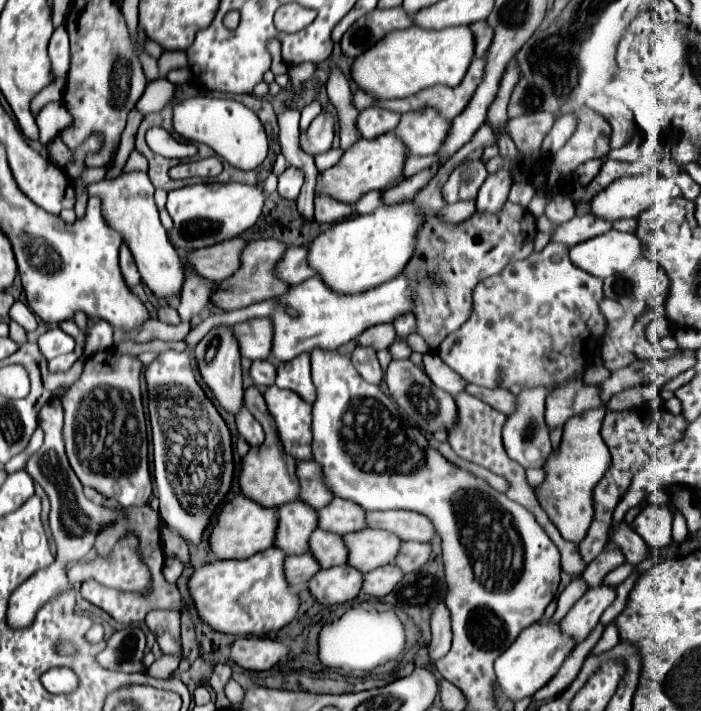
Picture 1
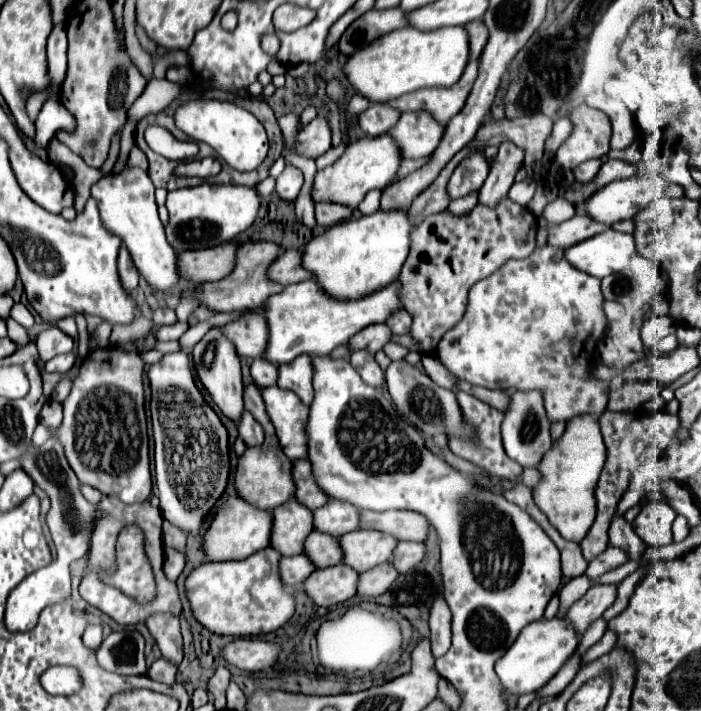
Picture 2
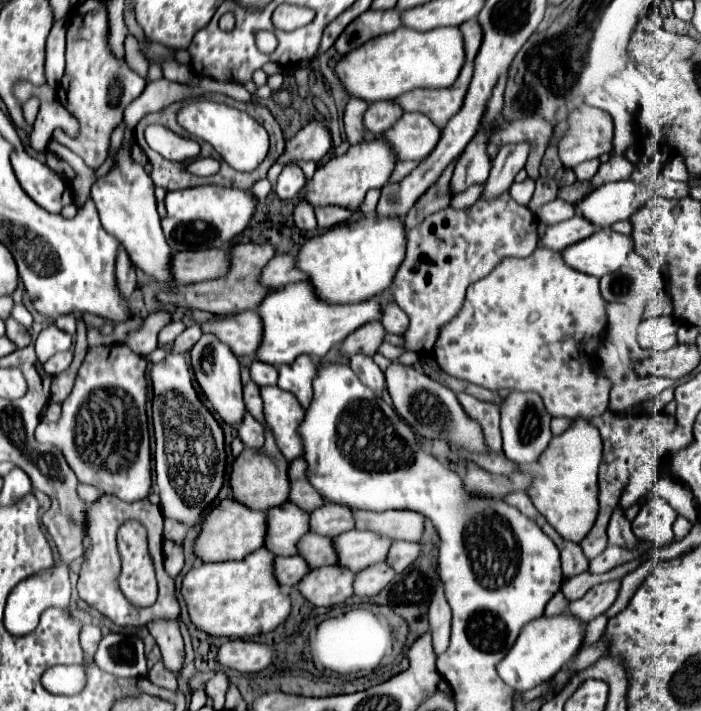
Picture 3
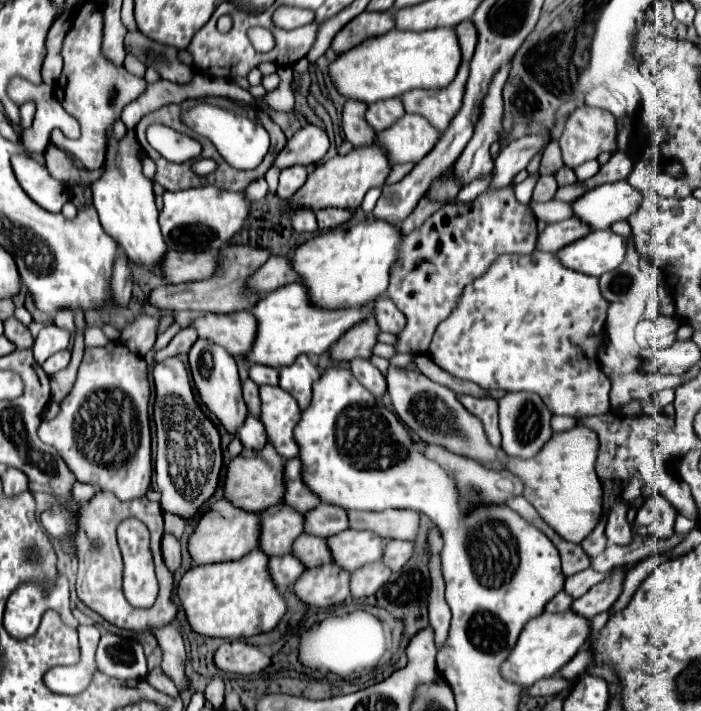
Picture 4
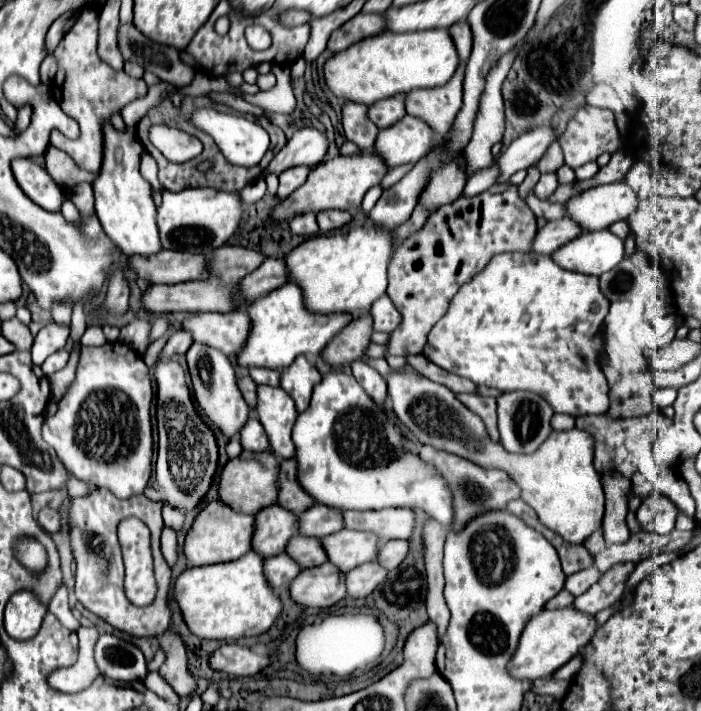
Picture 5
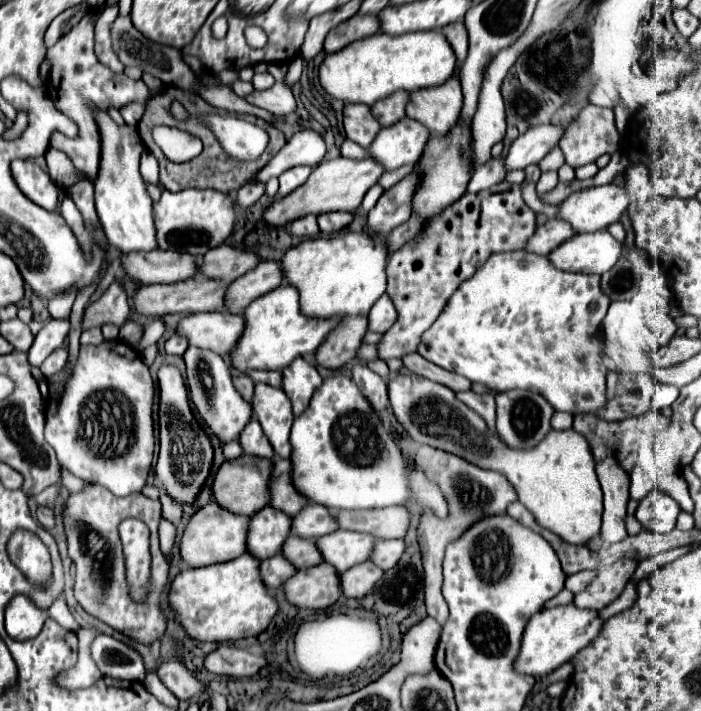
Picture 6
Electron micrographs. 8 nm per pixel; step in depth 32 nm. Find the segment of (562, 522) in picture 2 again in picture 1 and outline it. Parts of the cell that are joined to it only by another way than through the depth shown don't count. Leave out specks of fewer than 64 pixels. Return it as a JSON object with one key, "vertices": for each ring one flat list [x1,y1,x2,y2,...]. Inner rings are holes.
{"vertices":[[600,406,584,414,572,416,564,424,560,450,556,454,550,454,548,464,544,466,546,480,540,484,540,496,544,496,546,502,542,502,542,508,546,510,554,526,560,530,562,538,574,544,584,538,588,524,592,522,592,492,596,484,604,478,610,468,608,464,612,462,610,452,600,438,600,426,606,416,606,410,606,406]]}

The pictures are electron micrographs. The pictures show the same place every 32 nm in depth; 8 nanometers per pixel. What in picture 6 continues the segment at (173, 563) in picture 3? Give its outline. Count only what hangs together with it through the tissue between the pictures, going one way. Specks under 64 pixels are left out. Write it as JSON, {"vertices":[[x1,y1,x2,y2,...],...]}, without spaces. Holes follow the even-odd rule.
{"vertices":[[162,520,160,522,160,546,162,546,162,552,168,560,172,560,172,548,174,548,174,542,176,542,176,528]]}

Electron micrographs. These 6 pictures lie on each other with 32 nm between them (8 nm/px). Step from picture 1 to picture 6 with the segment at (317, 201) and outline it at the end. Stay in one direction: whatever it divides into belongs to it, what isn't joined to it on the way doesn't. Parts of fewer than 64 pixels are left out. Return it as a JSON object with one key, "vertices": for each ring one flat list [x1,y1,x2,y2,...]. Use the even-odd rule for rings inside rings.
{"vertices":[[326,212,318,216,318,224,322,234,332,234,338,232,340,228,348,226,352,222,352,214,350,212]]}

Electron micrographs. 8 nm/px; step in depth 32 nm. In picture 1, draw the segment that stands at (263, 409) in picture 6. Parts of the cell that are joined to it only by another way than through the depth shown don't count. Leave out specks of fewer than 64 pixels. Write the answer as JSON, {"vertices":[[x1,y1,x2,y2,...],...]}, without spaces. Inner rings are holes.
{"vertices":[[270,386,266,390,264,398,266,398,268,410,272,412,272,416,276,420,284,450,288,454,296,456,296,460,312,460,312,404,304,402,300,396,296,396,296,392,280,390,276,386]]}

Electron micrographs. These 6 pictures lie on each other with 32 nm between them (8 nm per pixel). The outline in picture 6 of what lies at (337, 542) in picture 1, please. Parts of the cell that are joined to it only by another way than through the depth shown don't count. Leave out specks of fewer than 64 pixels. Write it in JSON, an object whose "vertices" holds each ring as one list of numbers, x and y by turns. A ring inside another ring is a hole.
{"vertices":[[296,534,288,536,284,542,284,552,282,552,296,568,310,568,316,564,324,562,322,552,316,546,316,540,312,538,300,538]]}

